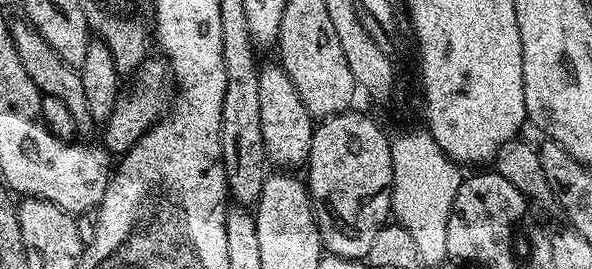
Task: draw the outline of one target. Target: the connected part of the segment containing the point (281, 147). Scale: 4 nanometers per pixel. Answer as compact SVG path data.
M279 64L260 66L258 76L258 105L262 116L262 140L264 156L276 168L303 167L308 160L310 140L314 129L314 119L306 104L302 104L302 96L298 96L298 88L294 88L294 80Z

